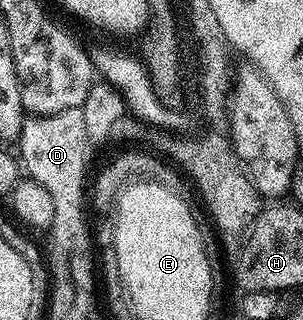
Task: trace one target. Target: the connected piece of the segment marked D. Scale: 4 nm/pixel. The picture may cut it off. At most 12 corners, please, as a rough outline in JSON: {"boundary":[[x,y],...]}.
{"boundary":[[80,109],[29,116],[23,172],[54,203],[51,244],[84,261],[90,142]]}

